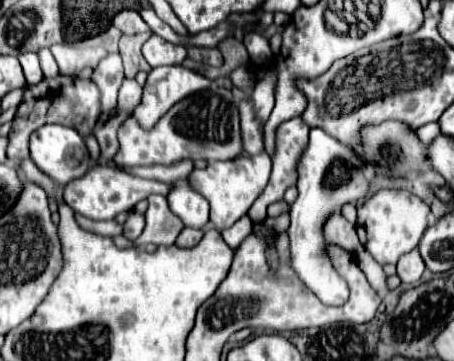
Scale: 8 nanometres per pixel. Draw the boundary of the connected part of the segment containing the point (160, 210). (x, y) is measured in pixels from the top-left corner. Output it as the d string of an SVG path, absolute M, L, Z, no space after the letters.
M150 196L150 206L146 210L146 228L134 240L134 246L154 244L154 246L172 246L184 224L170 212L168 200L164 196Z

